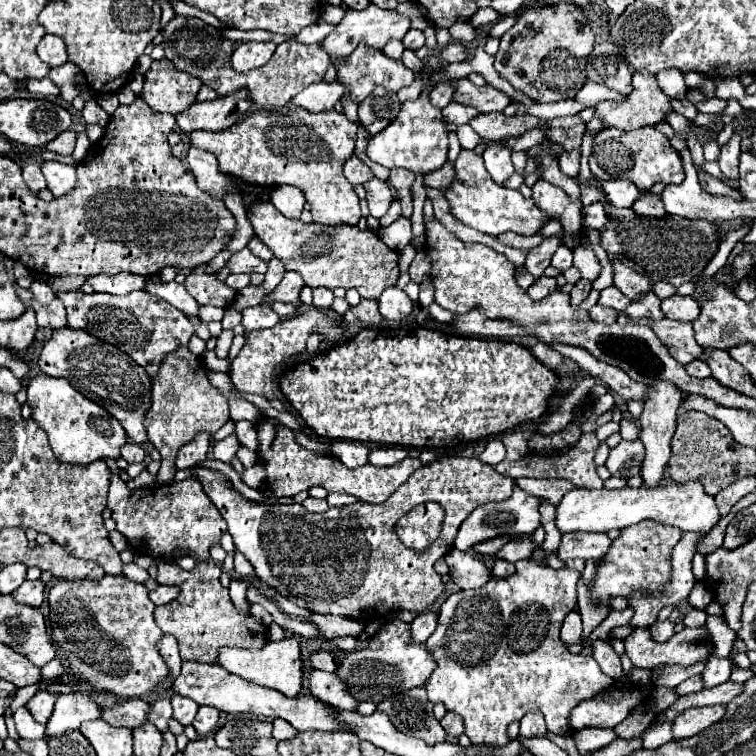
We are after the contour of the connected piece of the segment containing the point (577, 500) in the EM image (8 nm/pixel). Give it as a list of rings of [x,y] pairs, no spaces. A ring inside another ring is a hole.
[[[700,481],[658,485],[658,487],[624,487],[620,491],[610,489],[574,489],[564,495],[556,507],[556,525],[562,533],[568,531],[610,531],[624,529],[642,520],[651,519],[674,525],[680,531],[708,533],[718,521],[720,511],[712,495],[704,491]]]

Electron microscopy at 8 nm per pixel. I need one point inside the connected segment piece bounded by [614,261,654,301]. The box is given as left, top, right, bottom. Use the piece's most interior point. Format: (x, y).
(633, 285)

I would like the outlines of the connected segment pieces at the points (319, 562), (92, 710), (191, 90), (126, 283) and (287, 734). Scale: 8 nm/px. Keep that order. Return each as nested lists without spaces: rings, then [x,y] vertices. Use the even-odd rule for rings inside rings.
[[[438,457],[434,463],[414,471],[382,505],[356,503],[346,507],[330,507],[324,513],[310,513],[300,509],[298,503],[278,503],[278,501],[250,501],[230,489],[228,479],[212,469],[194,467],[192,475],[202,483],[206,495],[218,507],[222,517],[228,523],[228,531],[234,537],[236,551],[240,551],[252,567],[256,567],[256,577],[274,587],[282,597],[292,603],[306,607],[314,613],[324,615],[342,615],[362,623],[376,621],[394,611],[428,611],[438,597],[444,595],[444,583],[434,571],[434,563],[444,557],[454,547],[454,537],[460,523],[480,505],[490,501],[504,501],[512,495],[514,479],[500,475],[492,465],[482,463],[476,457]],[[434,501],[444,509],[442,531],[438,539],[426,551],[414,551],[406,547],[394,533],[396,521],[406,515],[414,505]]]
[[[74,687],[72,693],[60,693],[54,713],[46,725],[46,735],[62,735],[68,729],[80,729],[80,723],[100,719],[100,707],[80,689]]]
[[[166,59],[154,61],[146,73],[142,99],[158,113],[178,115],[186,111],[194,101],[202,81],[190,73],[174,71]]]
[[[118,273],[114,277],[88,277],[88,283],[94,287],[94,291],[106,291],[114,295],[128,295],[132,291],[146,289],[146,277],[134,275],[134,273]]]
[[[274,719],[272,721],[272,725],[274,725],[274,729],[272,729],[272,737],[276,739],[276,741],[286,741],[286,739],[292,739],[298,731],[290,725],[290,723],[286,723],[284,719]]]

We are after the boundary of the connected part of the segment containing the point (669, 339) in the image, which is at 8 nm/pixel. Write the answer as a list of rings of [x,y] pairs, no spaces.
[[[662,319],[658,323],[648,323],[648,325],[652,325],[656,335],[662,339],[662,343],[666,343],[670,355],[678,359],[678,363],[688,365],[700,359],[700,355],[704,353],[704,349],[694,339],[694,331],[690,323],[686,325],[672,319]]]

